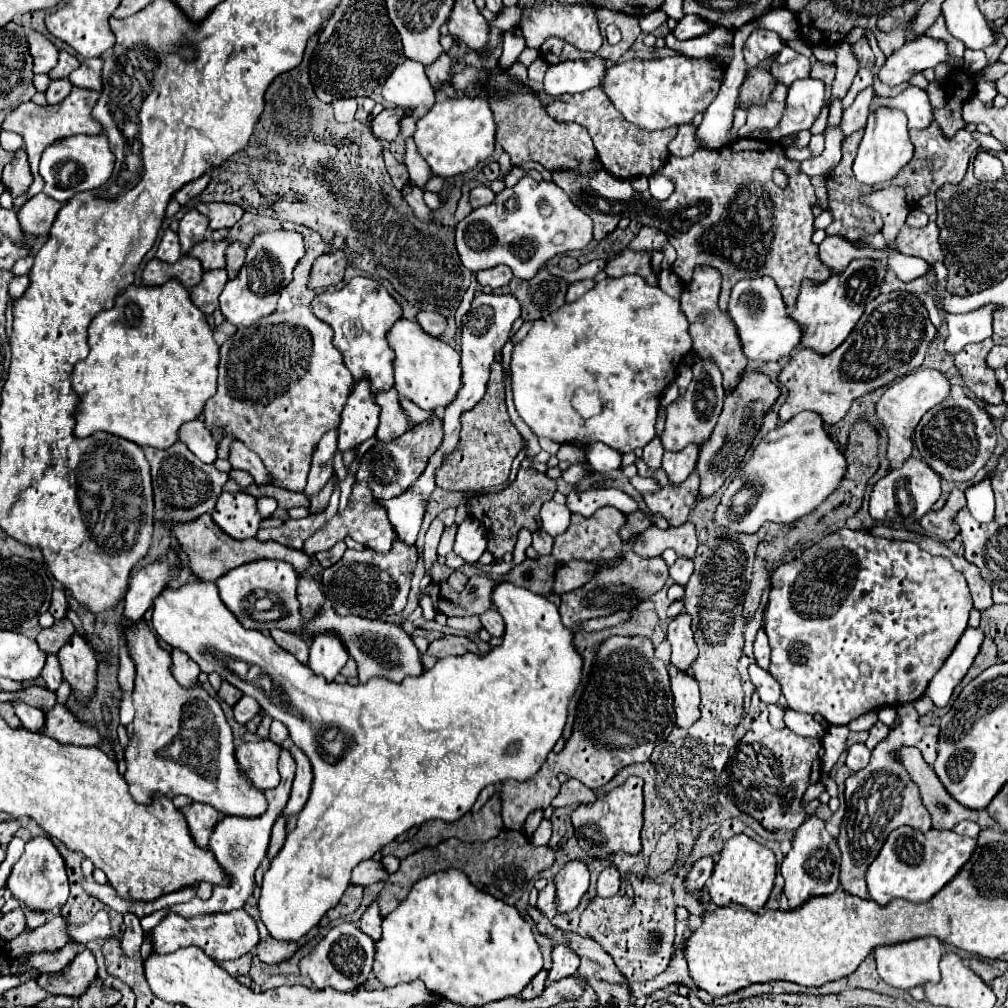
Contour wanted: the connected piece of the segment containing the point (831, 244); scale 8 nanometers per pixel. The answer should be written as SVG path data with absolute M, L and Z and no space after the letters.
M829 236L820 243L820 259L832 267L834 271L842 271L844 265L848 265L854 259L872 258L882 261L887 265L887 257L891 253L897 253L895 240L890 241L891 246L884 250L856 249L850 242L838 236Z

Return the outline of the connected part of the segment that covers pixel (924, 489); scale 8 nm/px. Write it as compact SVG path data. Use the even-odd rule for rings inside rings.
M910 457L902 469L894 469L894 471L888 471L886 477L882 477L876 485L874 485L874 491L870 495L870 515L872 519L876 521L896 521L896 523L902 523L902 525L912 525L916 521L920 521L920 517L932 509L932 505L938 501L940 497L940 477L922 461L922 459L914 459Z

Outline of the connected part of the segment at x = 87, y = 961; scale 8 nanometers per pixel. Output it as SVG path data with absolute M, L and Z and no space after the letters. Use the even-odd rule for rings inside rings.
M82 949L76 959L62 969L62 973L40 975L40 987L44 987L52 995L70 995L78 997L86 991L86 987L96 979L96 957L90 949Z

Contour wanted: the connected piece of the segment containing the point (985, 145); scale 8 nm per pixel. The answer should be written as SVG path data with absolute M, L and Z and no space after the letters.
M975 131L972 135L976 140L980 140L980 147L984 150L1005 151L1004 146L991 134L983 134Z

